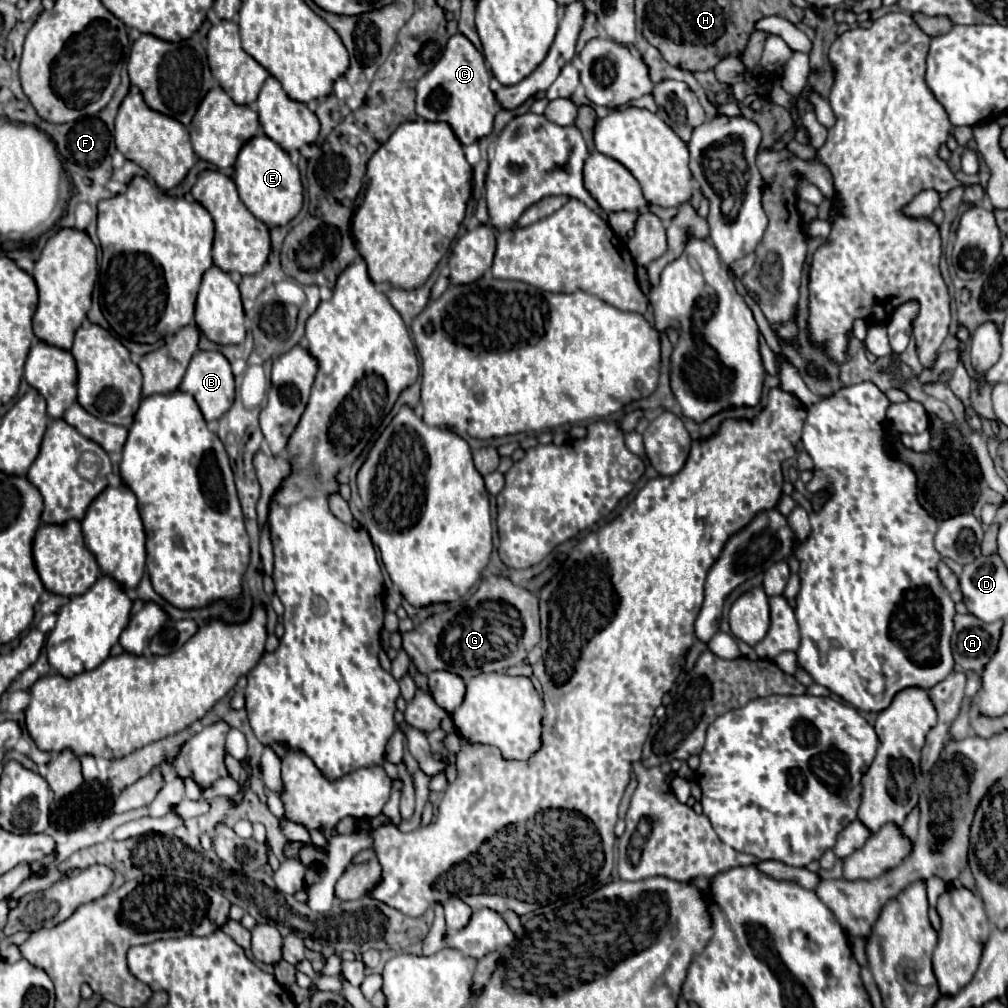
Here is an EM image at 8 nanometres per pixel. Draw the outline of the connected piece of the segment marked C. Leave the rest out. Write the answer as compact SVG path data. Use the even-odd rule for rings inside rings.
M458 32L448 40L442 58L416 84L416 114L424 120L448 122L464 146L492 132L496 96L490 90L490 72L482 52L464 34Z

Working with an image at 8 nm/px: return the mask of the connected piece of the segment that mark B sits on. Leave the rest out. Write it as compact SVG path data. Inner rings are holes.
M200 350L192 356L184 380L180 384L182 392L188 392L196 398L206 422L220 418L234 402L234 374L228 358L218 350Z

